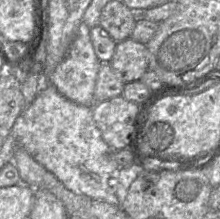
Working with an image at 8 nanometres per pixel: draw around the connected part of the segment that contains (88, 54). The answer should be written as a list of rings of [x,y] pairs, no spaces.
[[[83,21],[68,53],[50,76],[50,83],[72,102],[93,107],[94,90],[101,65],[90,38],[90,30]]]

